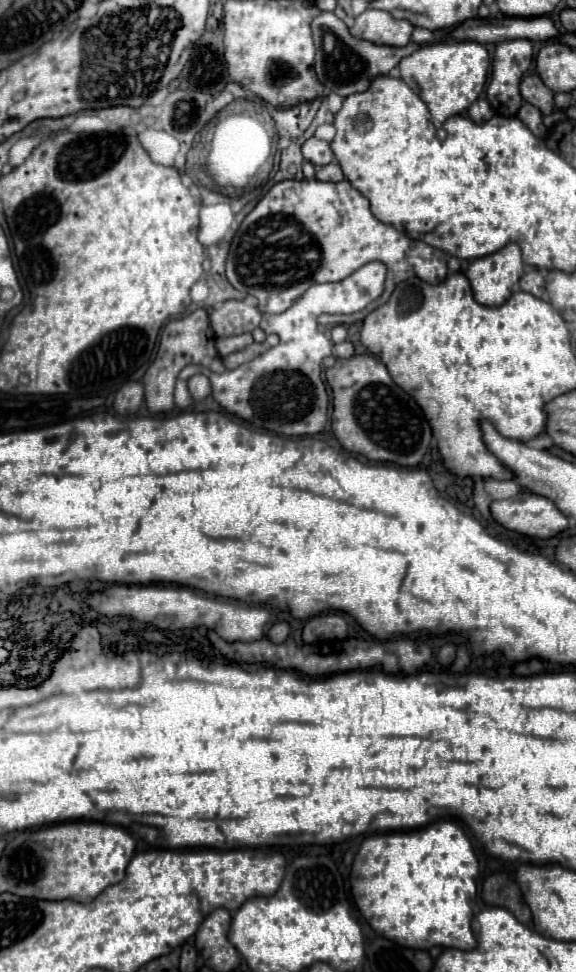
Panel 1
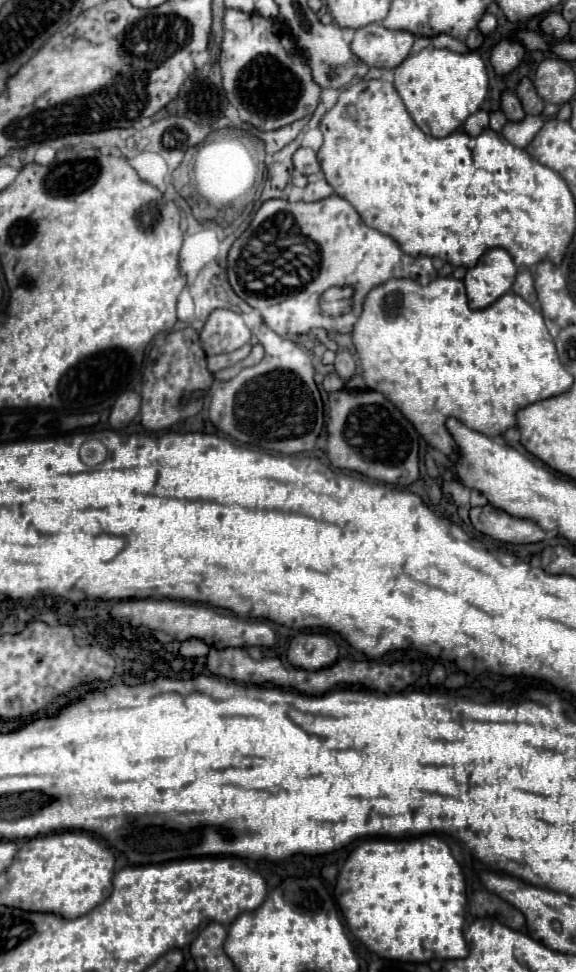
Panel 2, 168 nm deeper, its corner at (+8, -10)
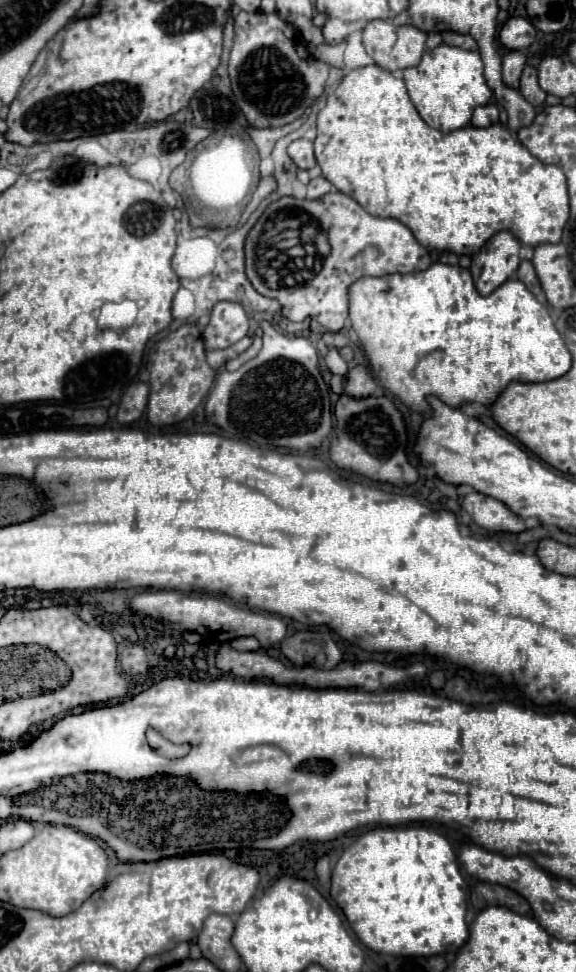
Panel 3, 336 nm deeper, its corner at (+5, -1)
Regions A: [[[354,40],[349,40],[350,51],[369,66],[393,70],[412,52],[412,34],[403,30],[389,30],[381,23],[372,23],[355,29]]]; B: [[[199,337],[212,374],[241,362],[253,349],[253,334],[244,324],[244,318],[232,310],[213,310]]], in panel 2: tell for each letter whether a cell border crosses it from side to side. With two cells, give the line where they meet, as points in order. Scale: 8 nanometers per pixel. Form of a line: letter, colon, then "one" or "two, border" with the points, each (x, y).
A: one
B: two, border (251, 342), (246, 342), (232, 351), (215, 353), (207, 357)

